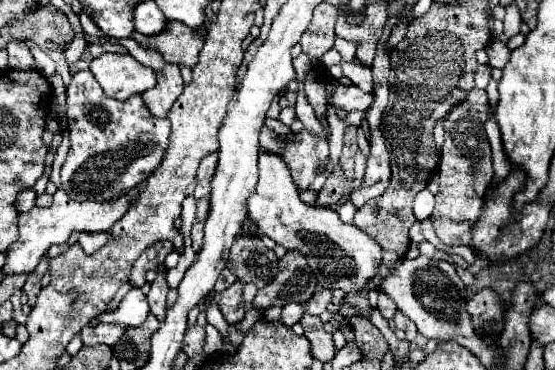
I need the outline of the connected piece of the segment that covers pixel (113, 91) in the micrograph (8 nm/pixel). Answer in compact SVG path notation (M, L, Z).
M101 55L91 61L89 69L105 95L121 101L155 85L155 71L141 65L131 55Z

